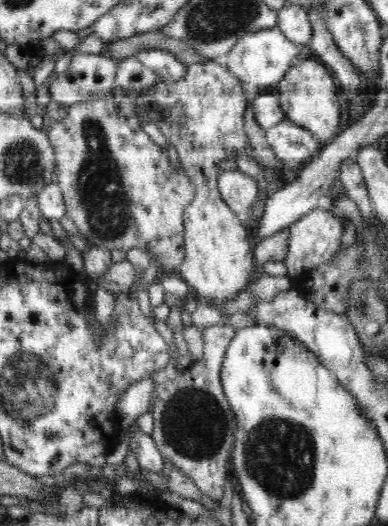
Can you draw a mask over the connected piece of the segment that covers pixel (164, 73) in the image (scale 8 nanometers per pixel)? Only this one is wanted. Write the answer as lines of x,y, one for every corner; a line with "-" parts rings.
160,49
140,51
135,58
152,72
156,72
160,82
174,82
183,79
188,70
188,67
173,57
172,53

